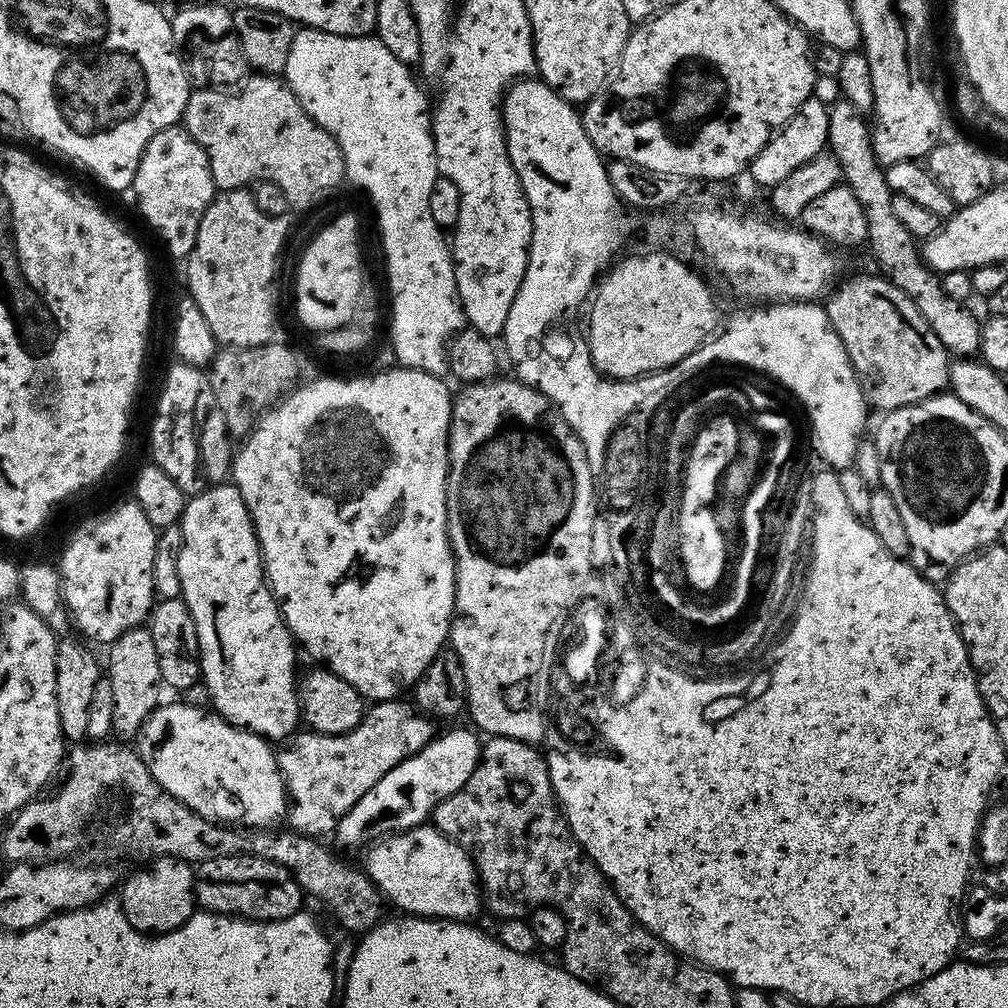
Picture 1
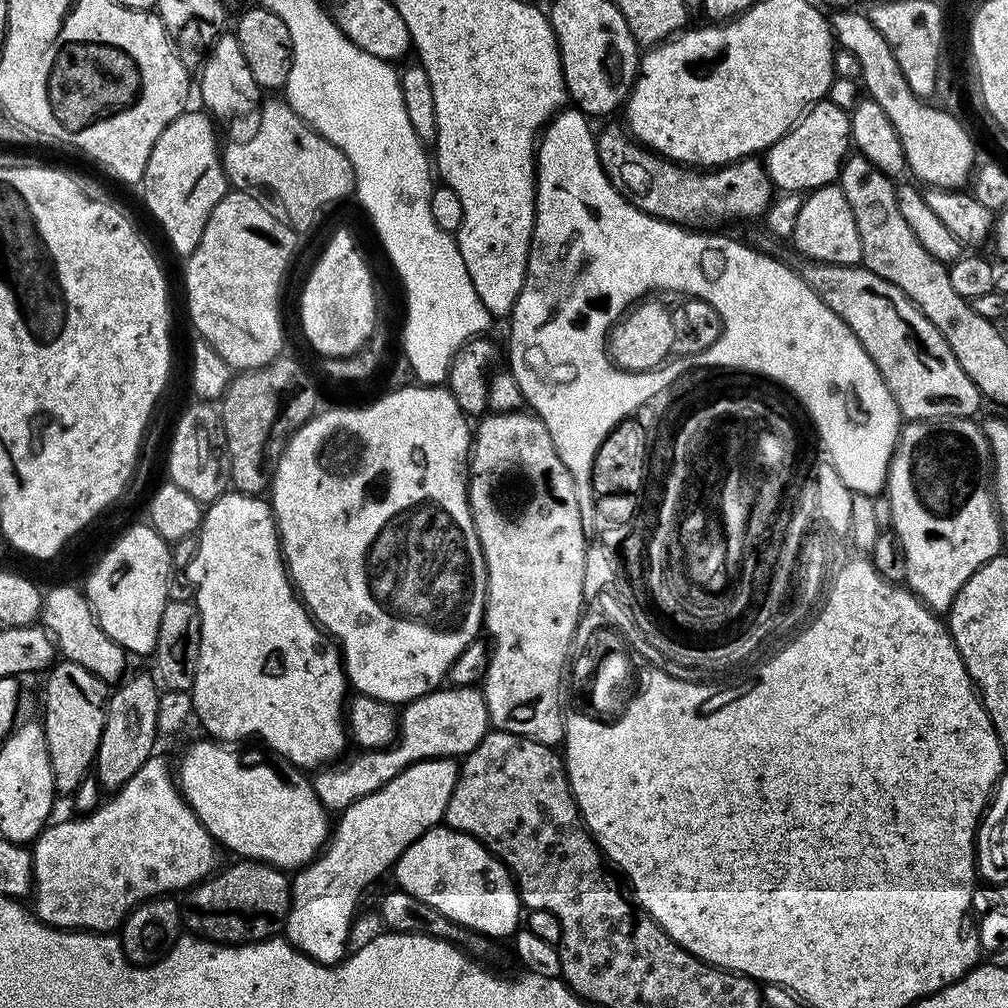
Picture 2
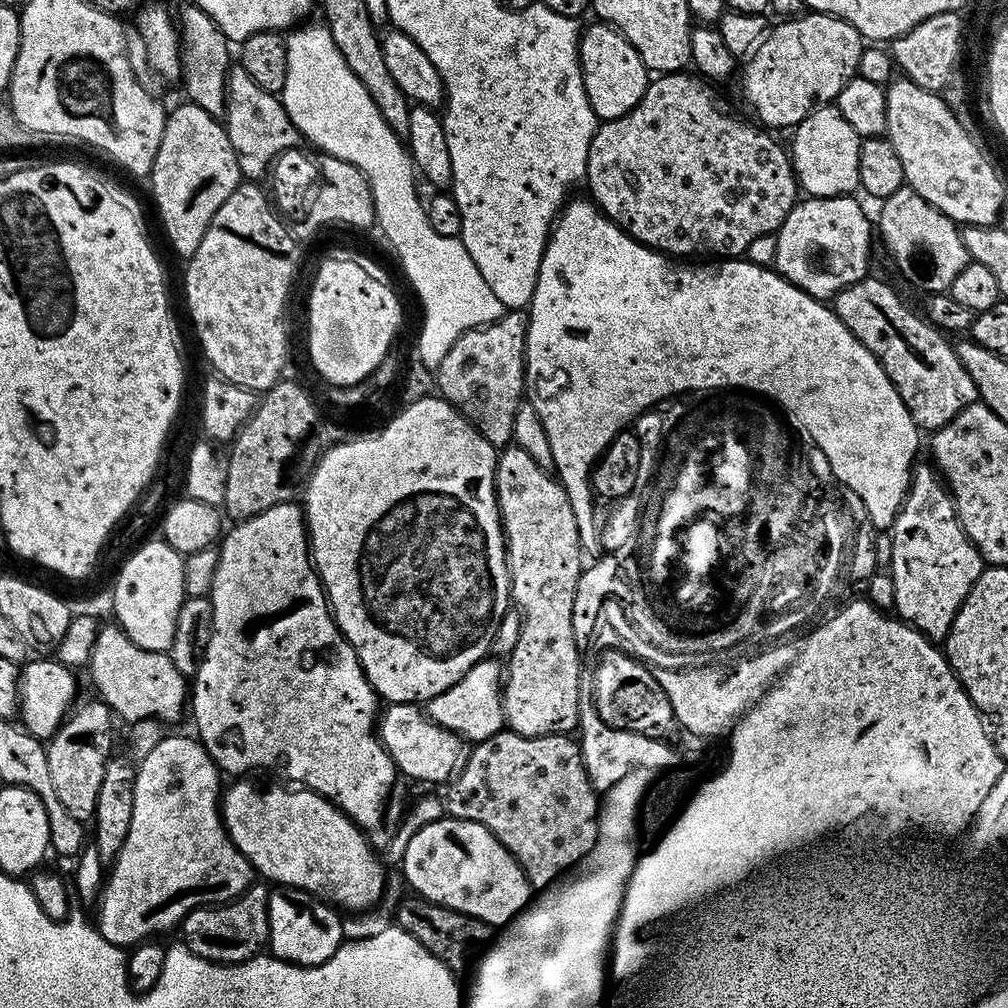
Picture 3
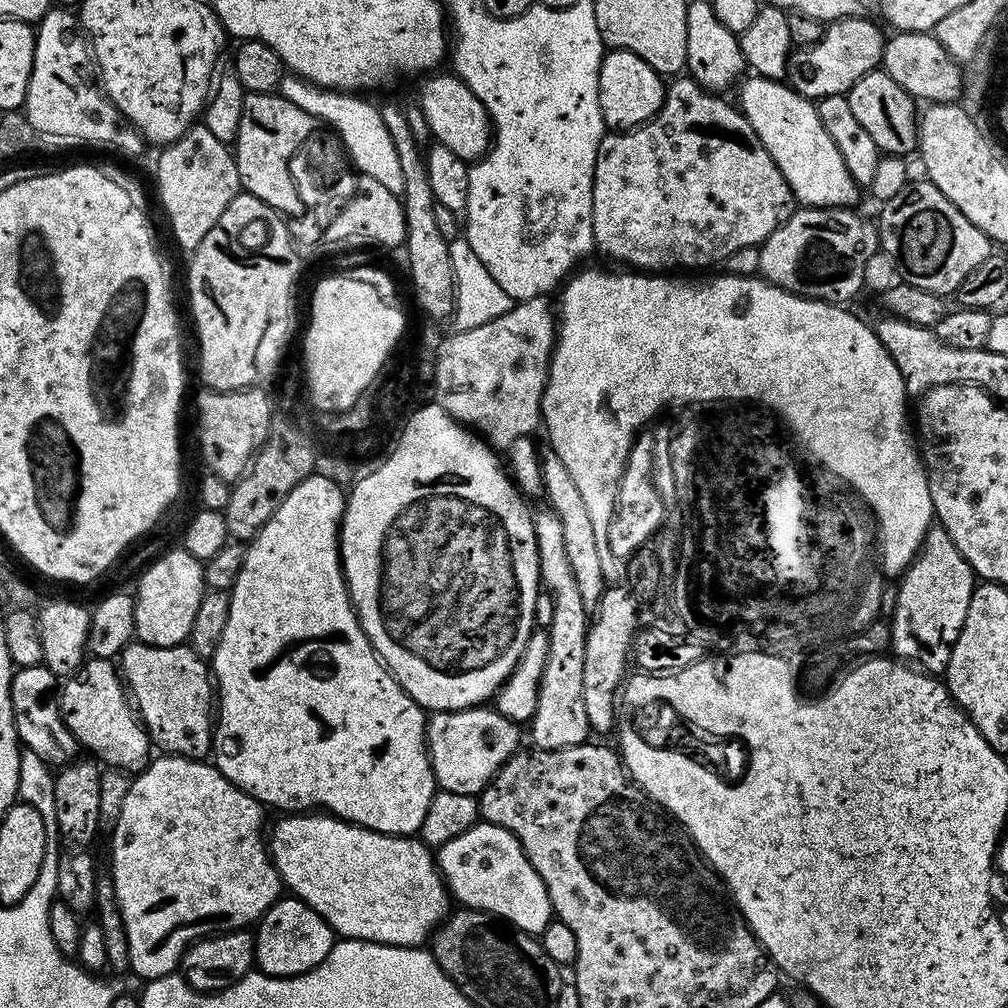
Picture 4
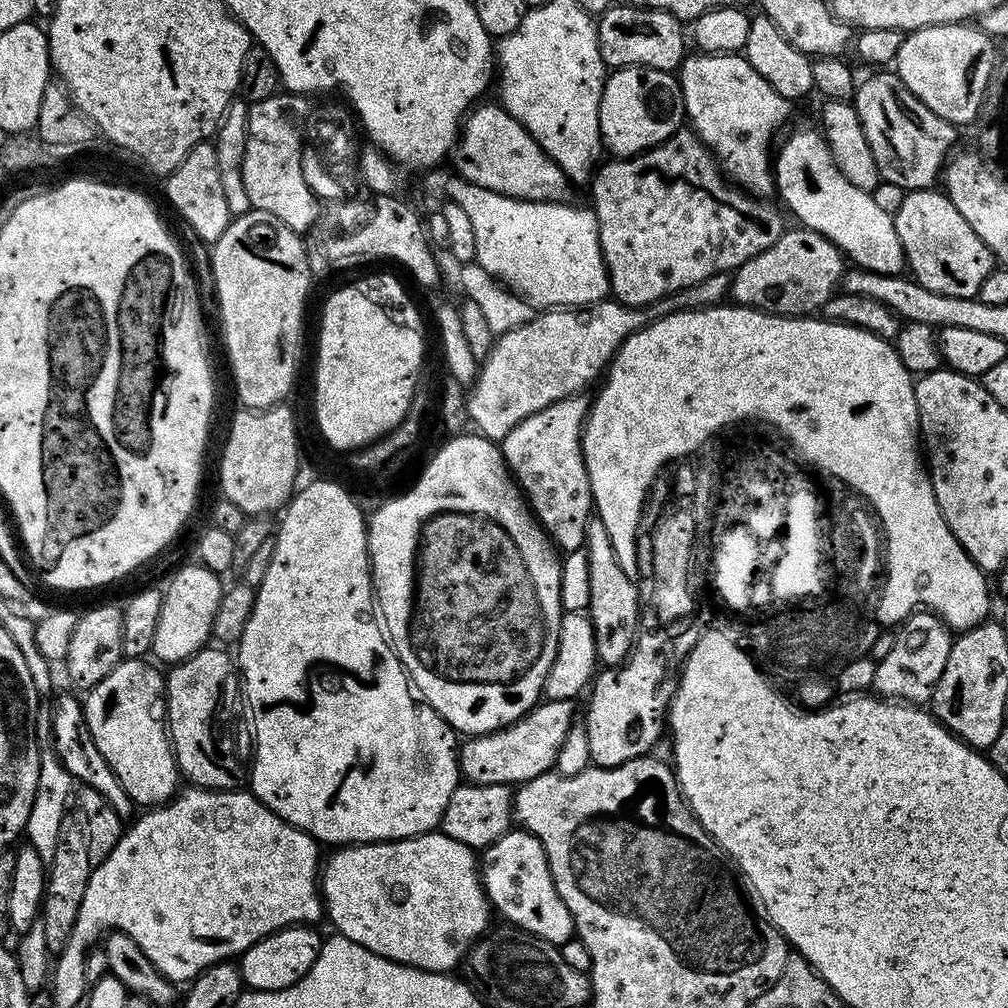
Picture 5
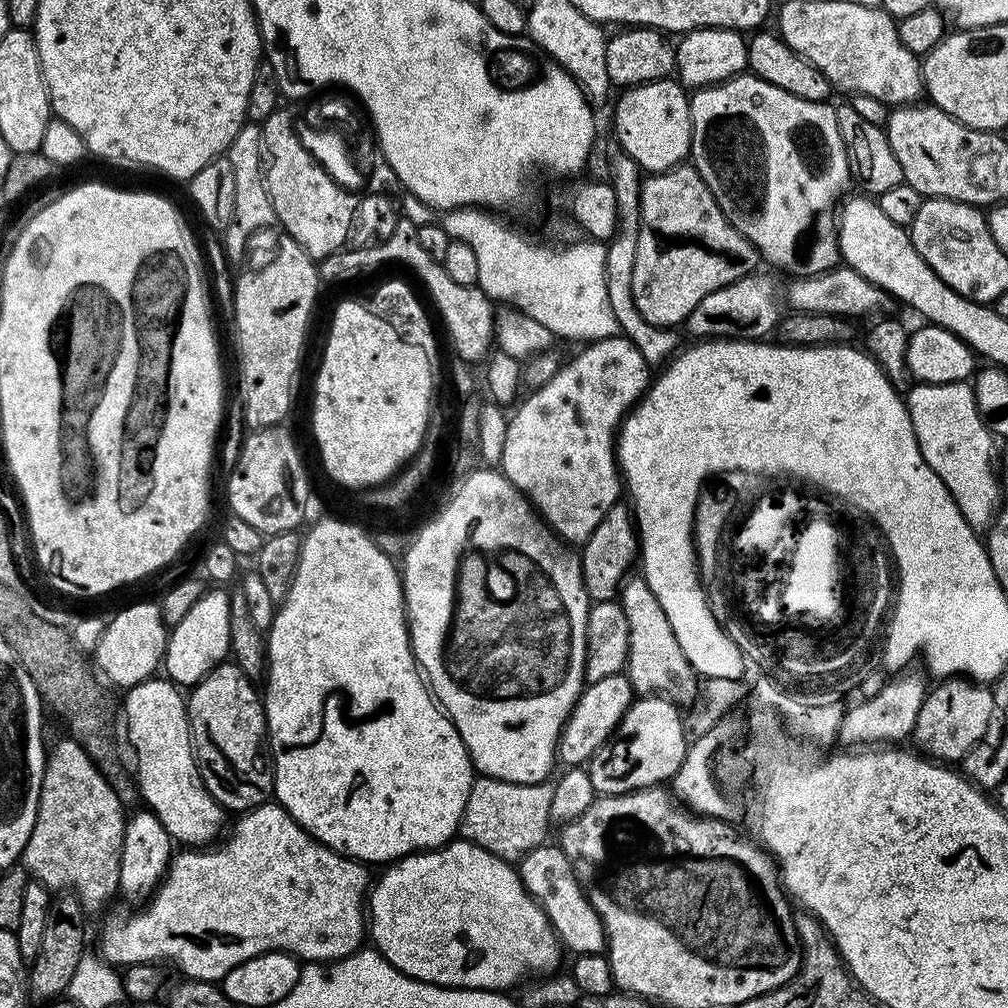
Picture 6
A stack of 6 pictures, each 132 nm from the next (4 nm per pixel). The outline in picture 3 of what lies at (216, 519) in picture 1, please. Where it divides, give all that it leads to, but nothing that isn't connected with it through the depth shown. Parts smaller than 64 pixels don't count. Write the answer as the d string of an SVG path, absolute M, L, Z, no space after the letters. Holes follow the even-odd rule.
M296 502L270 506L270 510L252 516L248 520L233 523L231 527L228 533L227 531L223 533L218 544L220 557L218 566L214 570L214 582L210 593L212 601L210 642L204 651L204 661L200 663L200 668L190 684L190 716L192 712L193 718L196 719L195 735L221 773L252 774L248 772L254 771L255 768L281 768L293 780L289 780L293 785L303 786L319 796L324 796L332 801L341 812L345 812L355 824L360 825L365 833L372 834L384 816L384 803L387 802L388 795L391 794L392 787L396 784L398 769L396 763L392 761L392 755L384 748L384 743L378 735L377 694L362 670L360 659L356 657L352 643L336 624L336 617L332 615L332 610L328 606L328 598L324 594L324 586L316 574L310 555L303 507Z

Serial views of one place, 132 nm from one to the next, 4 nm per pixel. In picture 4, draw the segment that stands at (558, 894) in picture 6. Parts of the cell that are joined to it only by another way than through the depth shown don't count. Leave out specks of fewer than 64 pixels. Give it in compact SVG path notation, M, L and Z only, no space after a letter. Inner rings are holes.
M477 822L441 845L435 857L451 899L457 905L489 912L518 930L533 934L544 932L554 918L546 882L530 866L530 858L526 858L516 835L503 826Z

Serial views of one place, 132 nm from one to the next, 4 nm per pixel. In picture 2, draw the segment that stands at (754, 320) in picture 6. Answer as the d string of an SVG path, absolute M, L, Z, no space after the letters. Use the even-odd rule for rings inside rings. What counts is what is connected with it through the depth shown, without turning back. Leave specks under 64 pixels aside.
M839 183L814 188L804 196L802 210L798 210L798 222L790 243L797 248L803 259L818 264L859 265L862 261L862 242L858 238L858 226L854 226L854 214L850 202L842 194Z

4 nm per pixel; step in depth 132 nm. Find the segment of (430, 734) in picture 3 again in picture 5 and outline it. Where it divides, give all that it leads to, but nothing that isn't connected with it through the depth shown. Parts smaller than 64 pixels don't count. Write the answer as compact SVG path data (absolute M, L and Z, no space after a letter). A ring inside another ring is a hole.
M545 699L521 720L507 724L497 732L465 739L458 748L461 777L470 784L519 786L530 778L538 778L538 774L553 771L558 750L574 724L574 705L572 700Z

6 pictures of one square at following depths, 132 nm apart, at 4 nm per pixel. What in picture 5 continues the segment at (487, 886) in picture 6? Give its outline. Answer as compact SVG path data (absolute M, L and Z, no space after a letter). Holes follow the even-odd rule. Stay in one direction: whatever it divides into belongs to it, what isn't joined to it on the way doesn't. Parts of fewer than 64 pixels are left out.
M440 830L423 832L420 836L411 836L405 840L383 840L377 844L349 844L335 849L332 857L325 859L322 864L322 875L320 886L322 889L322 899L326 909L327 919L332 919L332 924L337 933L350 942L358 942L358 946L366 946L366 950L374 950L382 958L390 958L399 964L409 964L411 968L420 968L424 972L446 972L461 967L462 961L468 955L468 951L476 943L477 939L489 931L493 923L494 909L488 900L488 895L484 889L484 882L480 878L480 866L478 856L473 849L463 845L462 842L455 841L454 838L447 837Z

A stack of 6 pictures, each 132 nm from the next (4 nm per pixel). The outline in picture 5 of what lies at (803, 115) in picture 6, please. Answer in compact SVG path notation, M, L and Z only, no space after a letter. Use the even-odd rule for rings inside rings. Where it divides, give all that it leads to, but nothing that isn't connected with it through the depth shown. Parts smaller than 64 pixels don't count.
M700 52L695 55L685 55L678 69L684 114L691 131L745 189L768 194L774 188L774 160L768 157L772 135L787 122L793 105L742 54Z

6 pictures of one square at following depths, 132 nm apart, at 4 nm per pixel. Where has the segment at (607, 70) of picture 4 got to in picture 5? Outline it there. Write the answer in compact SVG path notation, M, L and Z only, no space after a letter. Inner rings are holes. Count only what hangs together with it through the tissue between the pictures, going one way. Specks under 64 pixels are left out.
M617 68L607 73L600 99L600 138L616 158L639 156L665 144L685 127L684 99L679 79L653 68Z

